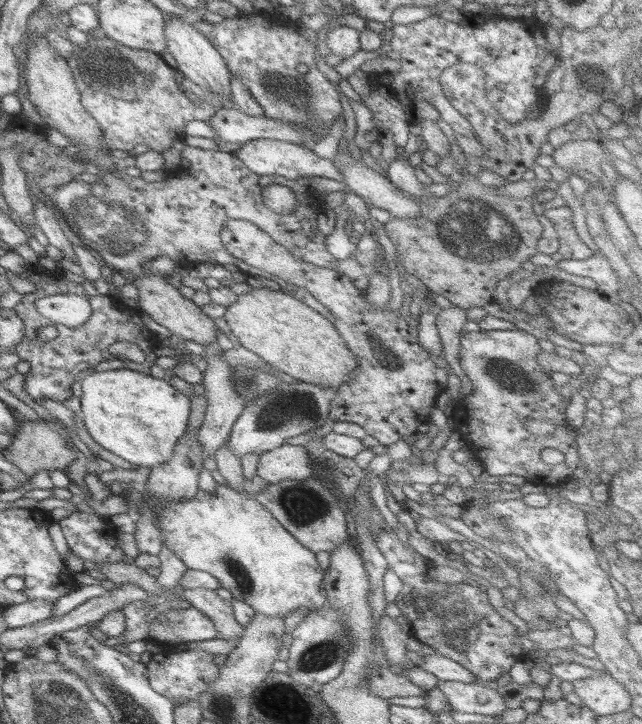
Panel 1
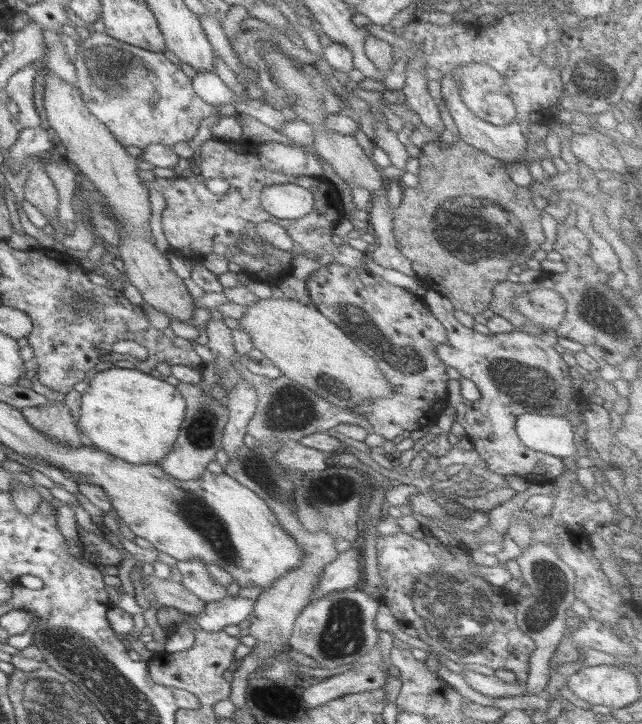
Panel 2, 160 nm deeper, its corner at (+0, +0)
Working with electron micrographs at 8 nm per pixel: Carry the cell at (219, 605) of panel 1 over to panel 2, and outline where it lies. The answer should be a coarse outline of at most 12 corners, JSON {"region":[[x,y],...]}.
{"region":[[198,558],[177,561],[180,584],[201,602],[219,602],[215,584]]}

